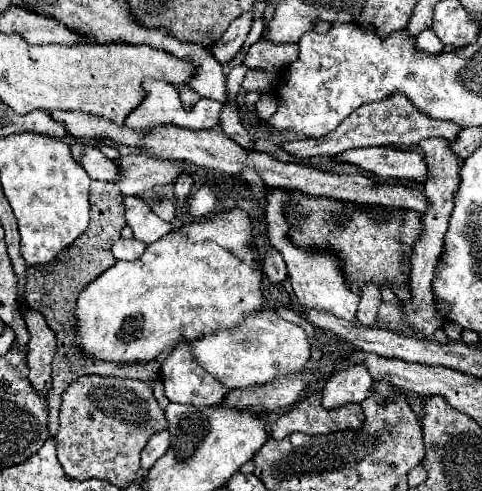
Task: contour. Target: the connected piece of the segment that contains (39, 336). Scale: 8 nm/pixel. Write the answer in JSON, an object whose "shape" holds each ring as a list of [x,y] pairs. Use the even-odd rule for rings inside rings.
{"shape":[[[23,309],[23,319],[29,329],[27,343],[29,381],[45,397],[51,391],[51,361],[57,351],[55,333],[51,333],[43,317],[39,317],[39,313],[31,313],[31,309]]]}

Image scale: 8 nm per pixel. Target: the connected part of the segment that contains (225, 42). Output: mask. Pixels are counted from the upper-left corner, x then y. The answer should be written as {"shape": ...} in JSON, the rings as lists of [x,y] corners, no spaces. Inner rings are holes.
{"shape":[[[243,13],[243,17],[237,17],[227,31],[223,33],[223,37],[213,45],[213,55],[221,65],[227,65],[229,61],[235,59],[235,55],[239,53],[239,49],[243,47],[247,33],[253,25],[253,15],[251,13]]]}

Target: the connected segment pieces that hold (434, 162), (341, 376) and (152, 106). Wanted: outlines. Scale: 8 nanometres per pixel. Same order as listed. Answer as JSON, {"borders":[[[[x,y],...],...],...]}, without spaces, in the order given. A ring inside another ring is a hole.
{"borders":[[[[425,139],[419,143],[423,149],[423,159],[427,163],[427,181],[425,181],[425,197],[429,201],[427,211],[421,215],[423,231],[413,247],[411,253],[411,299],[409,303],[403,303],[403,313],[407,313],[407,323],[415,333],[421,333],[425,339],[433,337],[433,331],[443,325],[443,317],[437,313],[433,303],[433,291],[431,291],[431,279],[435,273],[435,265],[439,261],[439,255],[443,251],[443,237],[449,227],[449,217],[453,213],[453,199],[459,187],[459,159],[451,149],[447,149],[445,139]]],[[[351,365],[337,373],[331,373],[329,381],[323,387],[325,409],[335,409],[345,403],[361,403],[367,397],[367,391],[373,387],[373,377],[363,365]]],[[[145,79],[143,81],[143,91],[145,91],[145,97],[143,101],[133,109],[131,115],[127,115],[125,119],[125,125],[133,125],[135,129],[151,129],[153,125],[161,125],[161,123],[173,123],[179,127],[185,127],[193,130],[213,129],[219,125],[219,115],[221,115],[221,109],[223,105],[220,102],[212,99],[201,99],[193,113],[185,113],[183,103],[179,99],[179,91],[177,87],[165,83],[165,81],[157,81],[157,79]]]]}

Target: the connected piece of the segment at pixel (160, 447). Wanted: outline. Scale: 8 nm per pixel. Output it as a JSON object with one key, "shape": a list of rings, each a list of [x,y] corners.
{"shape":[[[169,431],[155,433],[155,435],[147,441],[147,445],[145,445],[143,453],[141,453],[141,469],[147,471],[149,467],[153,467],[153,463],[155,463],[159,457],[163,457],[163,455],[167,453],[167,449],[169,449]]]}

